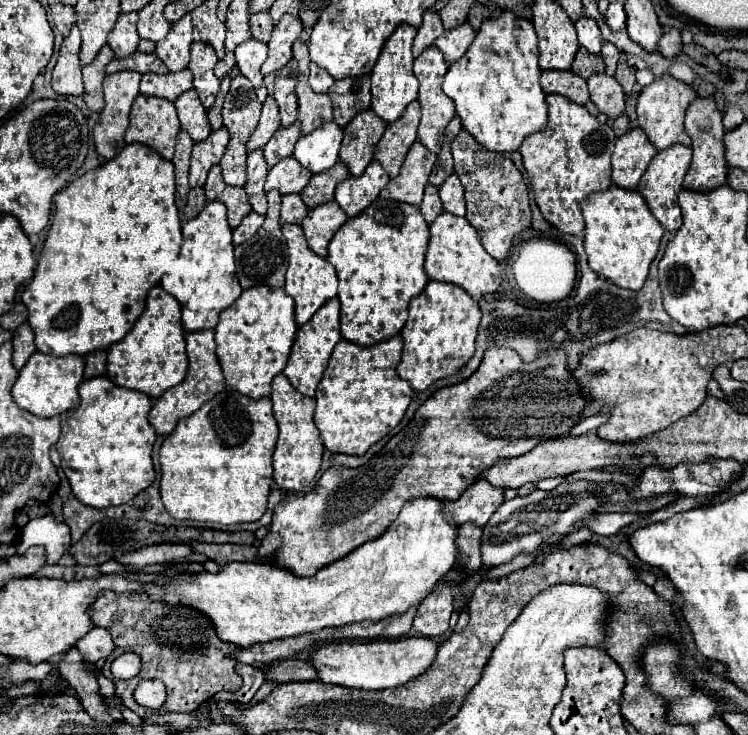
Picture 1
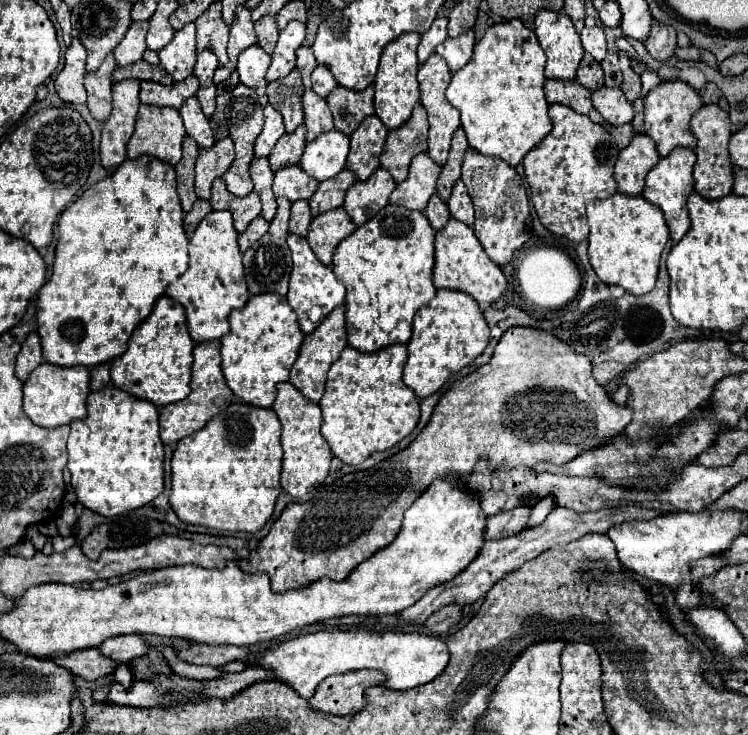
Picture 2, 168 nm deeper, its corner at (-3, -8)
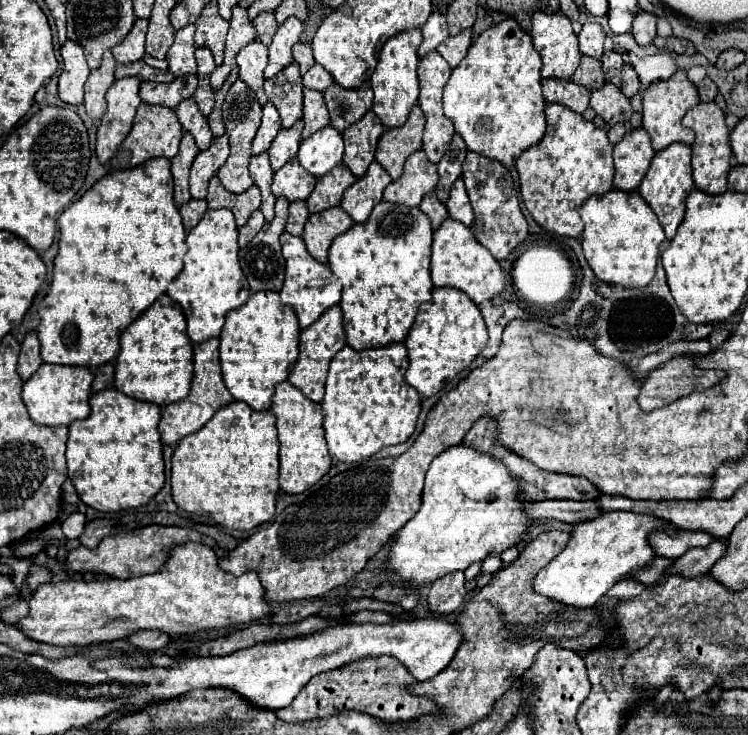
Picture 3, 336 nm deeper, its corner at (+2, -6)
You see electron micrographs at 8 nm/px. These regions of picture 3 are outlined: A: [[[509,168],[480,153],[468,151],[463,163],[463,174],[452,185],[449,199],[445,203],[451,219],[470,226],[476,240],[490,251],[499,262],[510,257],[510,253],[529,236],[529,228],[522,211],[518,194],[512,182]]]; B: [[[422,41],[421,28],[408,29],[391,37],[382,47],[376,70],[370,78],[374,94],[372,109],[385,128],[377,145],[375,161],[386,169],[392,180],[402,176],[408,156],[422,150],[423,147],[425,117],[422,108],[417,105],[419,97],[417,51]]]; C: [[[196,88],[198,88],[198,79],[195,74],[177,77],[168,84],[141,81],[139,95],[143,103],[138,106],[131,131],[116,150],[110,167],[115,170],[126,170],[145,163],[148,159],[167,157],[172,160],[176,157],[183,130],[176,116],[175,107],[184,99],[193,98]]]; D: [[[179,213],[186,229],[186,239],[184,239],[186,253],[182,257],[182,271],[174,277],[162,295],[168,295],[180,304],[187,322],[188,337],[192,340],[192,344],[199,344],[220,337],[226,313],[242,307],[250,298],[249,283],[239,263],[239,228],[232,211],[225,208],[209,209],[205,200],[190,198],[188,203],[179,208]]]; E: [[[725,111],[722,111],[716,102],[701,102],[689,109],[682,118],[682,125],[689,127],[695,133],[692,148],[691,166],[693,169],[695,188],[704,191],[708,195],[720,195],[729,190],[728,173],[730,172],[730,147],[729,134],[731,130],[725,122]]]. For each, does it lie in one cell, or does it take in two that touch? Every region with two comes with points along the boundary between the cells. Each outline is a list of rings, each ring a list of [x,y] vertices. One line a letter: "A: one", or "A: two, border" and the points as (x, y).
A: two, border (462, 177), (472, 209), (473, 218), (471, 226)
B: two, border (416, 103), (410, 110), (407, 119), (400, 126), (385, 128)
C: two, border (143, 103), (150, 102), (156, 105), (167, 106), (174, 110)
D: two, border (208, 207), (200, 220), (186, 231)
E: one

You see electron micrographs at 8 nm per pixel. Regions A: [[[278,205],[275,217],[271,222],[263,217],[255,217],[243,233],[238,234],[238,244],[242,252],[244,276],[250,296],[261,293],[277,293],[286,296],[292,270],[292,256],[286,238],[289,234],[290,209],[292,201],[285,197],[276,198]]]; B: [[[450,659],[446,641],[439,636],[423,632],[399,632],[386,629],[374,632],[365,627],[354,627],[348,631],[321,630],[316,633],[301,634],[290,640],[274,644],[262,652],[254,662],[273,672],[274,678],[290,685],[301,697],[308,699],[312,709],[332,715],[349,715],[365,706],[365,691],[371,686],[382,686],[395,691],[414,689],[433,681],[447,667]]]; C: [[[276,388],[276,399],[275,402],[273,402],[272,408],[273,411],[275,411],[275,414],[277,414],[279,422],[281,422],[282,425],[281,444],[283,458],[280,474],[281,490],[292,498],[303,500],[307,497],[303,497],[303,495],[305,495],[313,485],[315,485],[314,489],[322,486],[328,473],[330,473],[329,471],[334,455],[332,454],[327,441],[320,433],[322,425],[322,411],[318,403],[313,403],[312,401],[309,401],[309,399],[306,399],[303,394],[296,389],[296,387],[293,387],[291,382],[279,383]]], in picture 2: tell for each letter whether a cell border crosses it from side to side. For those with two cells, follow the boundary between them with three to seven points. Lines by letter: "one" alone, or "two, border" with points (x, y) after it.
A: two, border (270, 222), (268, 229), (242, 253)
B: two, border (378, 684), (383, 676), (377, 670), (357, 669), (341, 672), (329, 675), (308, 700)
C: one

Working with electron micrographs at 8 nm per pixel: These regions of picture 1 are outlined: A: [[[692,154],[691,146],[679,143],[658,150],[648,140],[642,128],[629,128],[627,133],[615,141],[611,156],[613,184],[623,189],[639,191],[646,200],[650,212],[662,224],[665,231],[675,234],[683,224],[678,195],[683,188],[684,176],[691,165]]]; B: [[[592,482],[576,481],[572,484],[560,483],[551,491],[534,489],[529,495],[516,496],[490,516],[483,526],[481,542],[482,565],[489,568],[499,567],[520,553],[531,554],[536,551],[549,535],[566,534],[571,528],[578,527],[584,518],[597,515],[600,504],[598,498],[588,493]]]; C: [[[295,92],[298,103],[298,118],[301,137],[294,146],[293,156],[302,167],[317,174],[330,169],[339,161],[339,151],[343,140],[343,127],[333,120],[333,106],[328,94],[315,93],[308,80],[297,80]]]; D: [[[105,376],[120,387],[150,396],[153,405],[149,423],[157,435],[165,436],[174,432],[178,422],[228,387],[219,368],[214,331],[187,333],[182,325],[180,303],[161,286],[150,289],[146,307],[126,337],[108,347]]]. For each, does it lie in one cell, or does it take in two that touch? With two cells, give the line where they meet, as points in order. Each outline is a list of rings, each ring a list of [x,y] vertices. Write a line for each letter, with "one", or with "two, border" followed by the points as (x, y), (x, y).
A: two, border (659, 150), (643, 171), (638, 181), (637, 189)
B: one
C: two, border (332, 120), (320, 124), (308, 134), (301, 135)
D: two, border (187, 333), (184, 337), (184, 350), (188, 363), (184, 378), (152, 399)

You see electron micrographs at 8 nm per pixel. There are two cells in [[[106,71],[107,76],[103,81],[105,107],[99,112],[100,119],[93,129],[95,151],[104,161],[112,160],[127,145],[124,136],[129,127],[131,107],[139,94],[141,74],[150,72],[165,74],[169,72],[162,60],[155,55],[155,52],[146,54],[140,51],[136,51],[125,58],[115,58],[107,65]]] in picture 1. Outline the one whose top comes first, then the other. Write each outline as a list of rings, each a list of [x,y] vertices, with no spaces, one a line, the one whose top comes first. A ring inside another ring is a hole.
[[[136,51],[125,58],[115,58],[106,67],[107,74],[123,70],[137,71],[137,73],[141,74],[150,72],[165,74],[169,72],[162,60],[155,55],[155,52],[146,54],[140,51]]]
[[[130,70],[107,74],[103,81],[105,107],[99,112],[100,119],[97,125],[94,126],[93,142],[96,148],[96,153],[101,159],[104,159],[104,161],[112,160],[114,156],[127,145],[124,136],[129,127],[131,107],[139,94],[140,81],[141,73]]]

